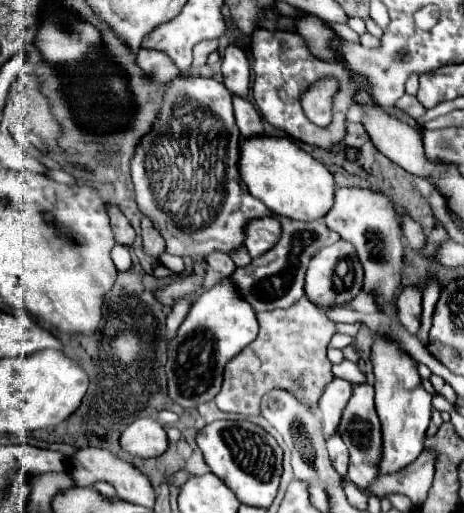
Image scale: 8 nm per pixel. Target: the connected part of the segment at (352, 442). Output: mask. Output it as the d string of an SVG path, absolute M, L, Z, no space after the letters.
M361 384L355 386L353 398L349 400L349 406L345 408L345 414L341 418L339 434L343 442L349 448L349 474L347 478L357 484L359 488L369 488L377 478L379 478L379 462L381 462L381 452L383 452L383 436L381 436L381 422L375 412L373 404L373 386L371 384Z

